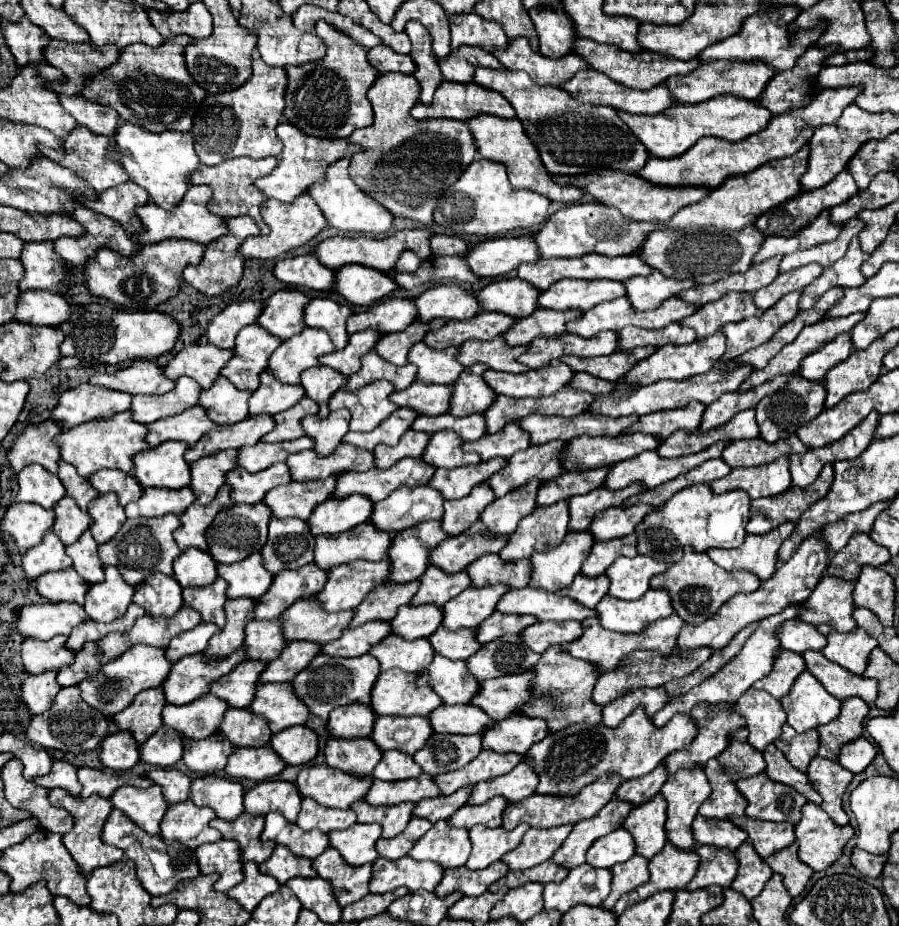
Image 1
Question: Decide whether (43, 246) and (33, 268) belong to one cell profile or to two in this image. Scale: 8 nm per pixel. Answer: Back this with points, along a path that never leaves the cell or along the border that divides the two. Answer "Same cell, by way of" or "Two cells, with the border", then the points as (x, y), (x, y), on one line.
Same cell, by way of (33, 257)

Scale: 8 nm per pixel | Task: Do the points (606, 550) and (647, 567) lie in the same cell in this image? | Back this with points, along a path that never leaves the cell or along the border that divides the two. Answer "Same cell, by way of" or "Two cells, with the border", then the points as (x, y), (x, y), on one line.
Two cells, with the border (605, 574), (608, 567), (611, 567), (612, 563), (615, 563), (615, 560), (621, 556), (632, 558), (639, 554)

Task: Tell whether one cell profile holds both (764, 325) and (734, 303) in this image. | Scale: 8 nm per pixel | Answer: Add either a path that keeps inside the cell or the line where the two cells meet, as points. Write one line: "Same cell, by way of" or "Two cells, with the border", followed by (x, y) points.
Two cells, with the border (719, 332), (721, 326), (728, 323), (737, 323), (750, 317), (759, 317), (762, 315), (763, 310)

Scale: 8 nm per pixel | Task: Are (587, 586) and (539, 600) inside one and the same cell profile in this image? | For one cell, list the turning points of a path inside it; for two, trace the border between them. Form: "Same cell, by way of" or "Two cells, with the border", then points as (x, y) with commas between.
Two cells, with the border (558, 592), (560, 595), (574, 599), (581, 606), (595, 609)

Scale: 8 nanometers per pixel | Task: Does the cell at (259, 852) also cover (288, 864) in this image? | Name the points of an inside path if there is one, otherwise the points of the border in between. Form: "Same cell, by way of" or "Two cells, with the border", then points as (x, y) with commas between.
Two cells, with the border (258, 864), (263, 863), (266, 859), (269, 859), (271, 857), (273, 848), (275, 848), (275, 846)

